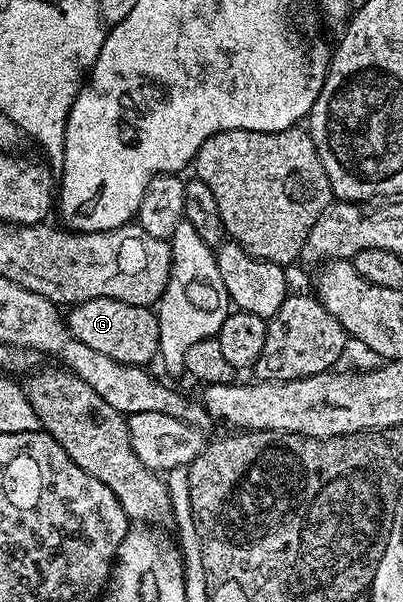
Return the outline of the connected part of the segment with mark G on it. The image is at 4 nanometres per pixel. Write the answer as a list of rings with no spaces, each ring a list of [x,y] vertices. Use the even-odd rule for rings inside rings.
[[[99,297],[70,306],[67,311],[67,326],[75,338],[83,341],[83,345],[120,363],[149,365],[153,358],[158,358],[159,325],[156,314],[149,307],[137,307],[126,301]]]

